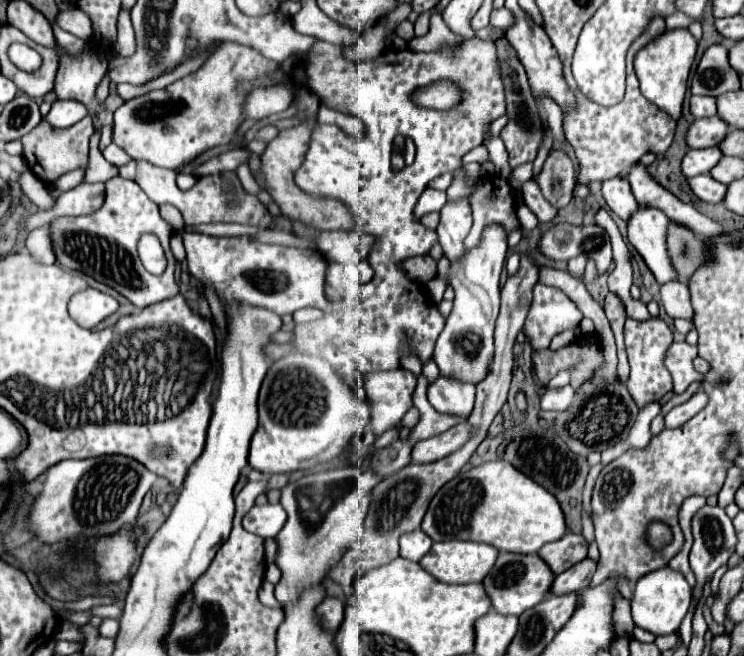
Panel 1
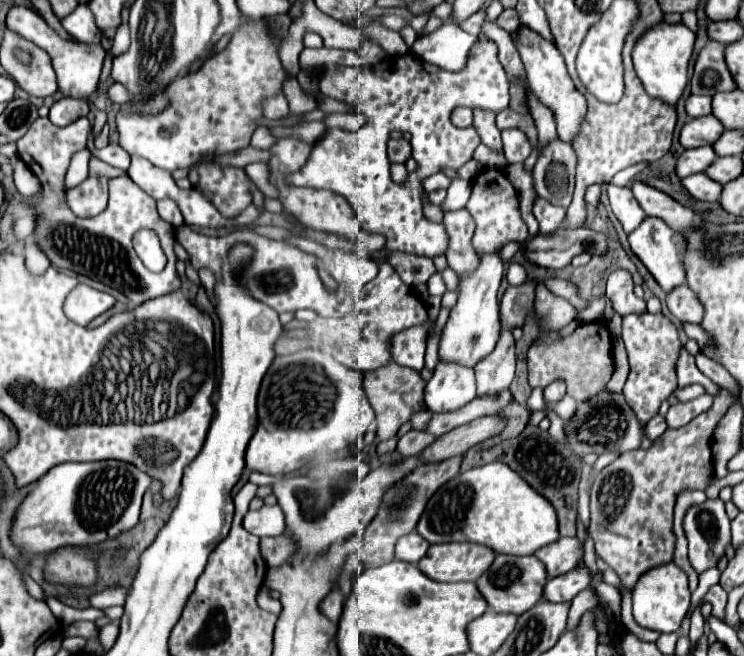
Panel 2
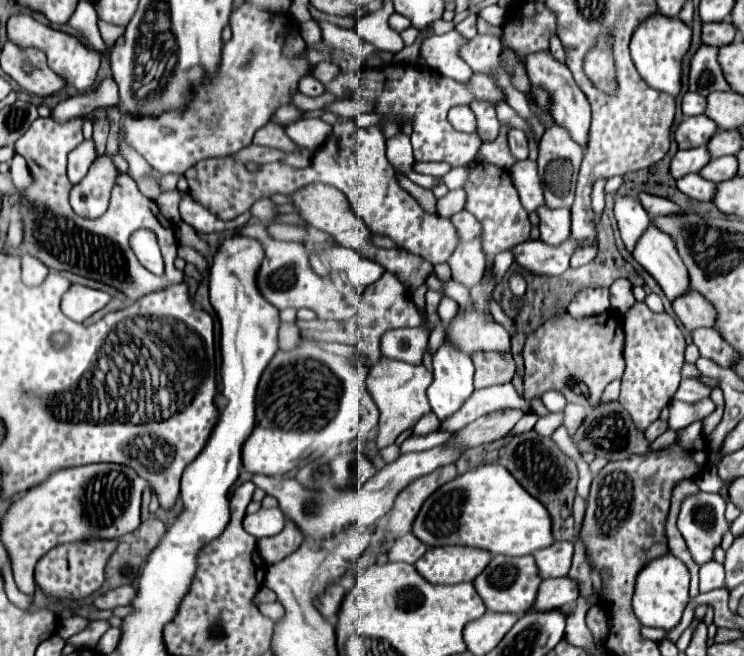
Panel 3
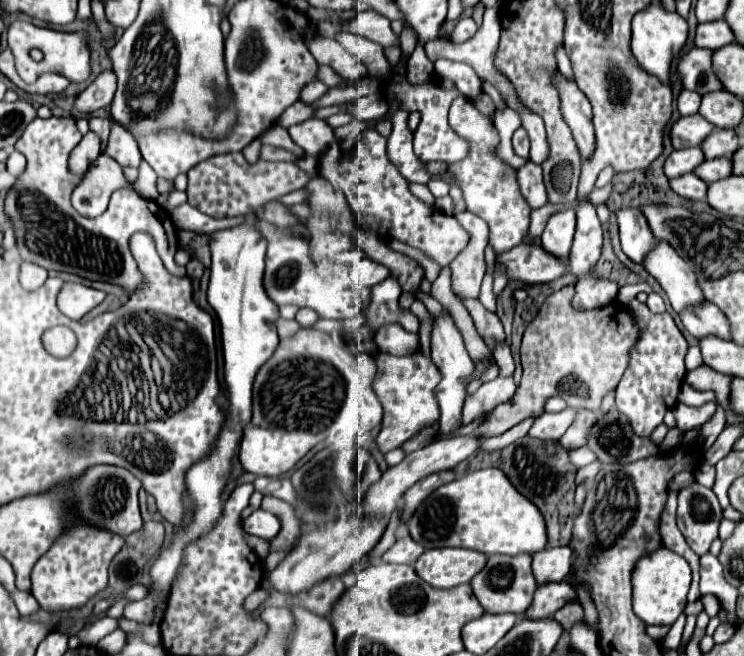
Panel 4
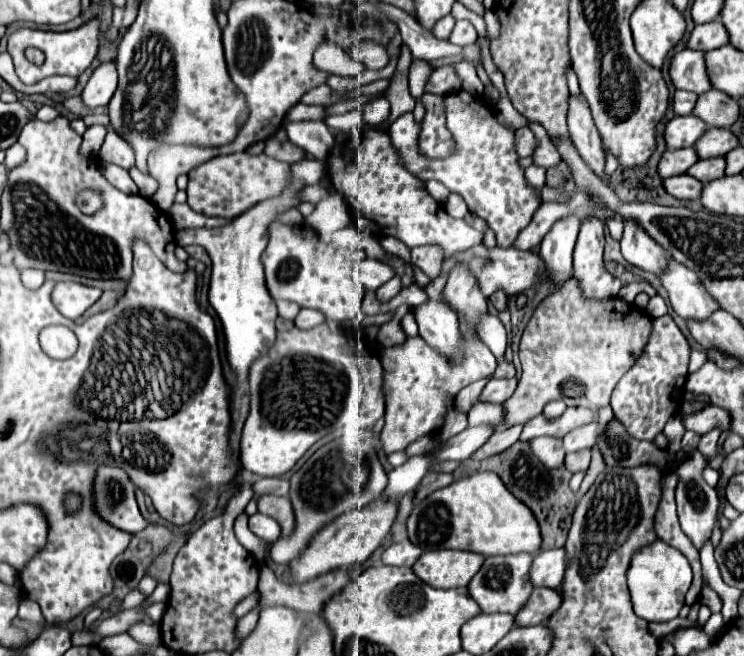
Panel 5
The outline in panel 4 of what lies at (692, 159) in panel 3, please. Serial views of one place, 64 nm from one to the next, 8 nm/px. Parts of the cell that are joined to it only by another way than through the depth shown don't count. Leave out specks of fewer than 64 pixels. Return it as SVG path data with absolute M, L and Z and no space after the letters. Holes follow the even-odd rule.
M684 148L684 150L674 150L666 162L664 162L664 174L668 178L676 178L680 174L692 172L700 162L704 160L704 154L700 148Z

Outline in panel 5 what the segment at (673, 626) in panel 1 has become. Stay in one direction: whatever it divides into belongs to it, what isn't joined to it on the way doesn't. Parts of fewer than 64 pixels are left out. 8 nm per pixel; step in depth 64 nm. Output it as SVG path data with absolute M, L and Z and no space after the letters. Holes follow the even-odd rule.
M656 540L636 550L636 556L632 556L626 576L634 612L646 622L668 622L676 618L680 608L684 606L684 596L692 582L692 568L678 548Z

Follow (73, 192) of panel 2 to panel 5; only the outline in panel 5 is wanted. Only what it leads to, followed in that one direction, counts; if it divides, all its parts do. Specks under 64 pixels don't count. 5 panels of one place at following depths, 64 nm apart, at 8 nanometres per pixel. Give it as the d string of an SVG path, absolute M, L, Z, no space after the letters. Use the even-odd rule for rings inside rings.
M102 162L102 172L104 176L108 178L110 184L114 184L118 190L126 192L126 194L138 194L138 188L136 184L132 182L128 170L116 166L116 164L108 164L108 162ZM82 192L78 196L78 206L84 214L94 214L100 208L100 204L102 204L102 200L100 200L100 196L96 196L96 192Z

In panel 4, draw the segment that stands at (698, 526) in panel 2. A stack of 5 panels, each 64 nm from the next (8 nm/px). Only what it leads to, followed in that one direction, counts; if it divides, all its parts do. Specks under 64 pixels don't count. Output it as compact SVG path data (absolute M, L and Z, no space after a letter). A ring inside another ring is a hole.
M692 482L678 492L678 528L698 556L708 552L712 540L718 538L720 518L722 510L710 488Z

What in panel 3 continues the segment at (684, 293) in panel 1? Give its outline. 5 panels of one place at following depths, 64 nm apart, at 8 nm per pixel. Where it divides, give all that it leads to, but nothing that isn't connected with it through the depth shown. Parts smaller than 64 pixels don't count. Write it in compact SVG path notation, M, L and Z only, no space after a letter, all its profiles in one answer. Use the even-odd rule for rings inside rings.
M690 292L688 296L682 296L672 306L686 330L692 332L696 328L716 328L716 310L698 292Z

